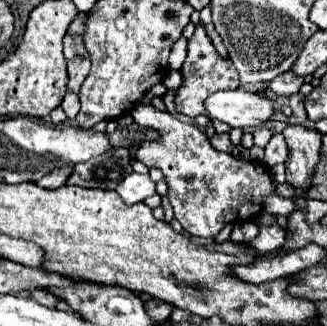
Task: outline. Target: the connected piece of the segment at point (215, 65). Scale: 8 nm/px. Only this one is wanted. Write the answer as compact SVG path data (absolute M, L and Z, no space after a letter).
M199 23L197 29L195 29L195 35L189 39L189 49L187 49L187 59L181 67L183 75L185 75L185 83L179 87L177 91L177 99L175 99L175 105L177 105L177 111L179 113L185 113L185 115L191 115L191 117L197 117L197 115L205 115L205 109L203 109L203 101L215 93L215 91L223 91L223 89L237 89L239 87L239 75L237 75L237 69L233 67L231 61L225 61L211 37L207 35L205 31L205 25Z

